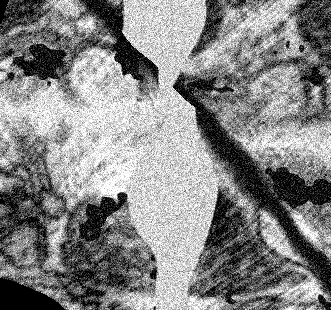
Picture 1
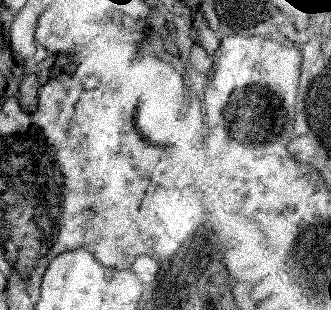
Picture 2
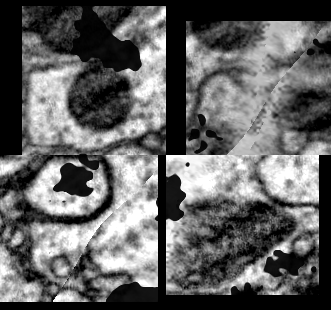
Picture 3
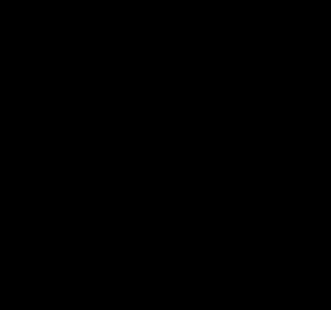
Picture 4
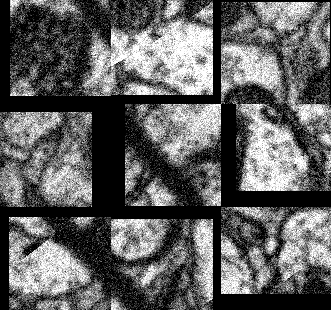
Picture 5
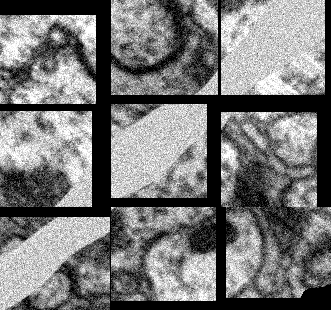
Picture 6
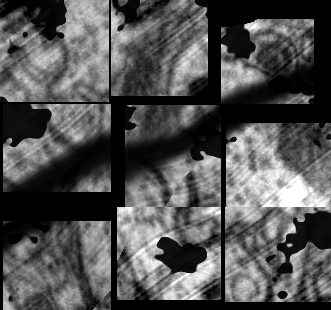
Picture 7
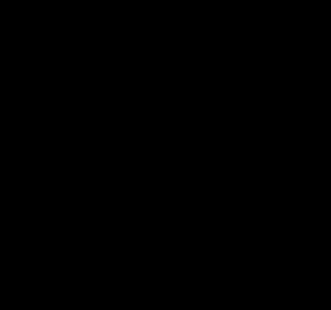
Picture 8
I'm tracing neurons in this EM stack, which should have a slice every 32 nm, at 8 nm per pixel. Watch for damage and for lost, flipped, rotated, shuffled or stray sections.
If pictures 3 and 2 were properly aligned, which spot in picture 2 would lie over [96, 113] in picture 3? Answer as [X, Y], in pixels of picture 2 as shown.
[240, 109]

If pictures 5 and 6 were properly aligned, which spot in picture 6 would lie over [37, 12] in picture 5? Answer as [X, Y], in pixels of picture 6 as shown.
[14, 166]

